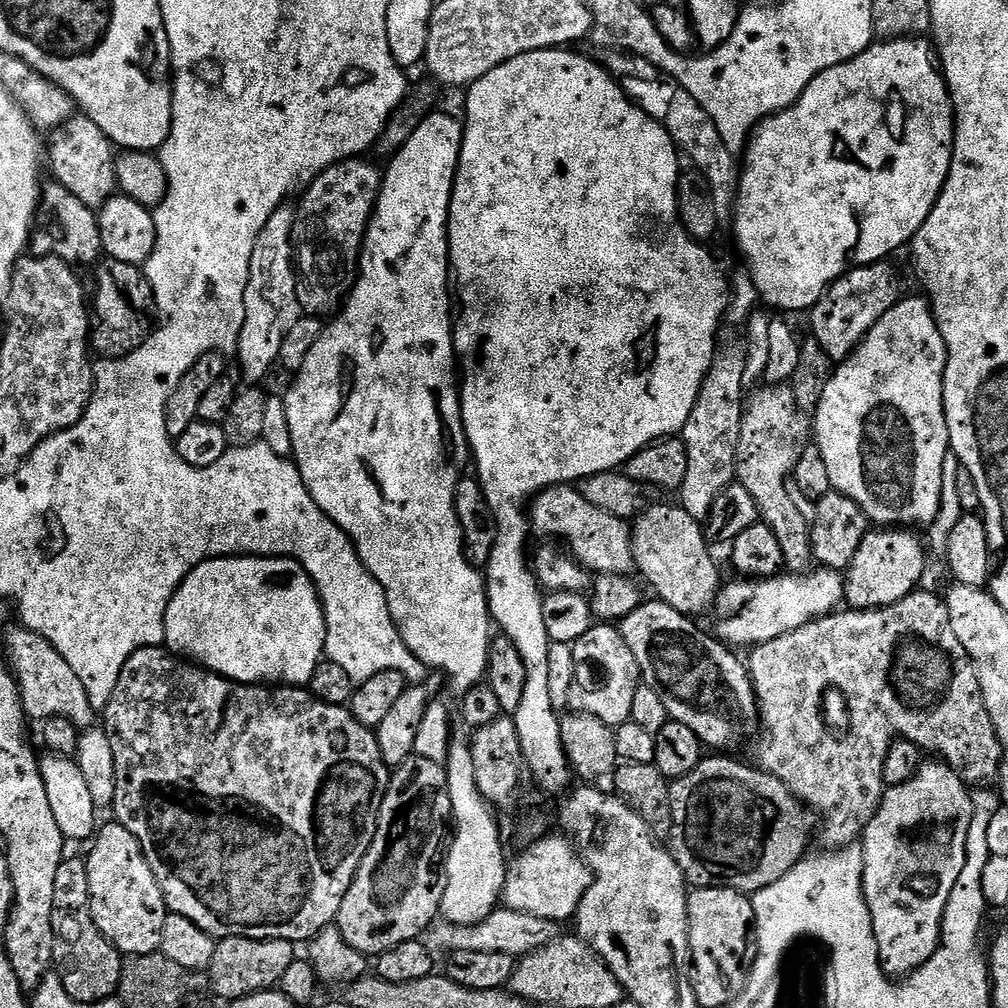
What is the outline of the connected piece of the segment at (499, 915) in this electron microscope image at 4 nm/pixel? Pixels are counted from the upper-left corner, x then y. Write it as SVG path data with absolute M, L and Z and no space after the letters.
M497 908L478 924L456 925L438 922L432 926L428 940L435 949L442 949L442 952L502 953L519 958L544 948L550 941L556 939L560 934L558 928L559 923L554 920Z

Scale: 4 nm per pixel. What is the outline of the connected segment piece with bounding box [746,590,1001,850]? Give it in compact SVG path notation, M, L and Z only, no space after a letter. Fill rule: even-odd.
M917 590L912 595L902 598L885 608L866 608L863 610L837 610L827 616L820 617L802 625L790 634L782 634L765 644L757 644L751 649L752 657L747 657L746 667L752 677L752 689L756 692L758 716L764 719L764 741L760 744L761 772L768 772L778 778L792 791L797 800L803 802L817 817L824 816L824 829L820 832L820 840L828 850L846 848L863 837L864 828L880 808L880 799L884 797L886 785L882 766L886 762L886 754L895 740L909 740L919 746L925 753L933 752L948 767L960 775L960 779L969 786L984 786L987 780L995 781L1000 771L1000 743L994 730L994 722L984 705L982 690L978 686L978 674L974 670L971 658L966 654L962 642L958 642L958 634L954 634L954 626L950 626L948 605L932 592ZM835 690L842 693L848 703L848 726L843 734L822 729L822 697L825 692Z

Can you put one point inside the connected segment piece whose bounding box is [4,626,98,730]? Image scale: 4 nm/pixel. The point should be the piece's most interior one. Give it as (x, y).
(48, 688)

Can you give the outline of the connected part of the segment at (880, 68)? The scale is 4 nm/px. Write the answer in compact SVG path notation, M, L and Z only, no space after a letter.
M897 38L894 40L884 40L883 42L873 42L871 46L862 54L858 54L852 60L842 62L838 66L834 66L830 70L826 70L822 74L818 74L818 78L814 78L814 82L810 82L810 86L806 86L806 90L798 98L796 104L791 104L786 110L775 112L772 116L760 121L759 128L752 133L743 153L742 167L740 170L740 193L736 199L736 215L734 217L734 229L736 228L736 244L740 247L740 252L744 255L746 271L751 279L752 285L758 290L760 300L768 303L770 307L777 308L777 313L788 314L784 312L804 312L807 313L822 298L822 294L826 294L829 286L840 277L843 272L849 268L857 268L863 264L878 264L889 259L891 252L896 252L900 247L907 245L912 237L922 226L922 222L926 222L926 218L934 210L934 206L940 197L940 191L944 188L944 183L948 181L950 174L950 162L952 161L952 147L954 146L954 138L956 137L956 117L952 111L952 95L948 92L948 83L944 80L943 71L938 67L937 61L934 59L934 48L931 43L927 44L924 38Z

